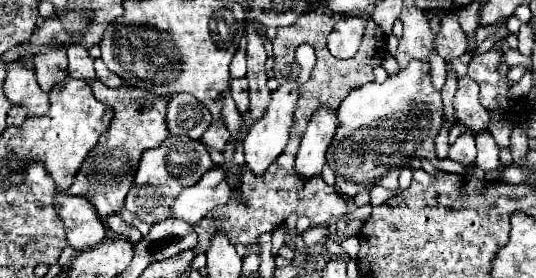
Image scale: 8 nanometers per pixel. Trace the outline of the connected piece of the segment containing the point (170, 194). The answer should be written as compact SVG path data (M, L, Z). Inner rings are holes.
M169 136L159 148L143 152L133 186L125 198L125 208L137 214L137 218L147 224L167 220L167 208L171 206L171 200L175 200L175 196L179 196L185 186L197 184L199 178L211 168L213 162L201 140L191 140L189 136Z

